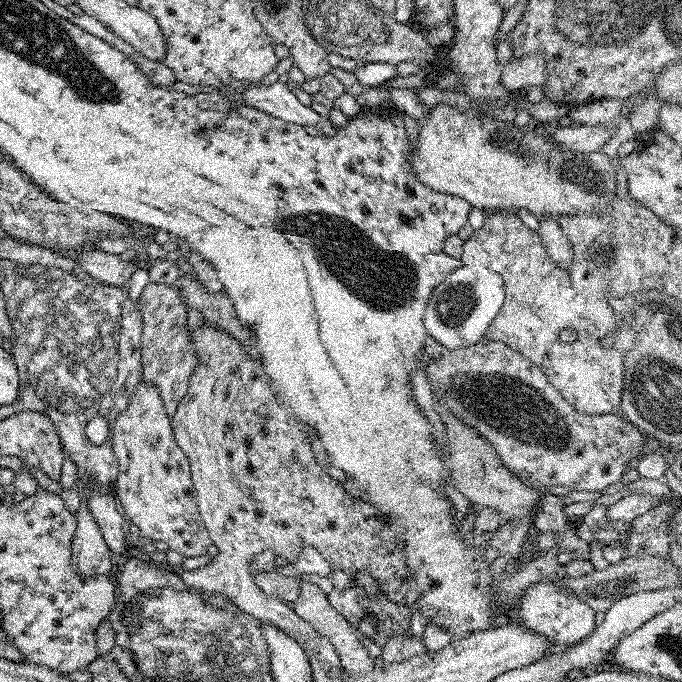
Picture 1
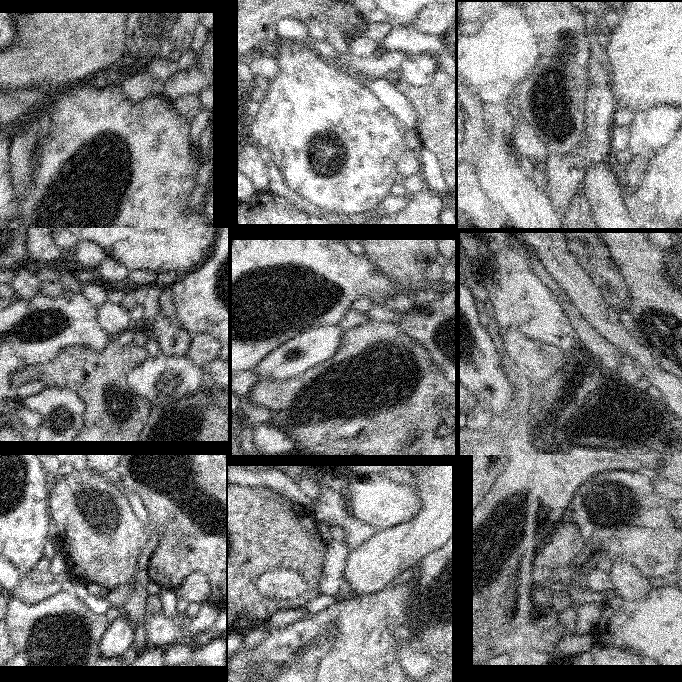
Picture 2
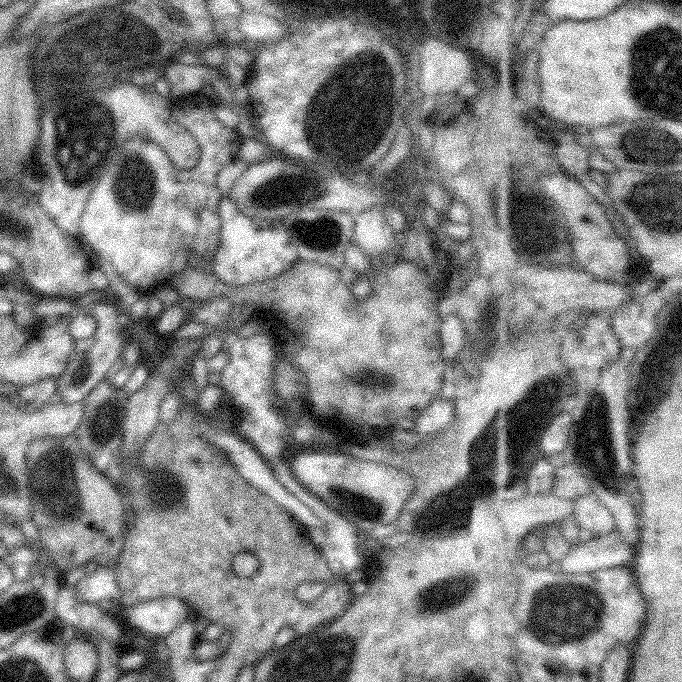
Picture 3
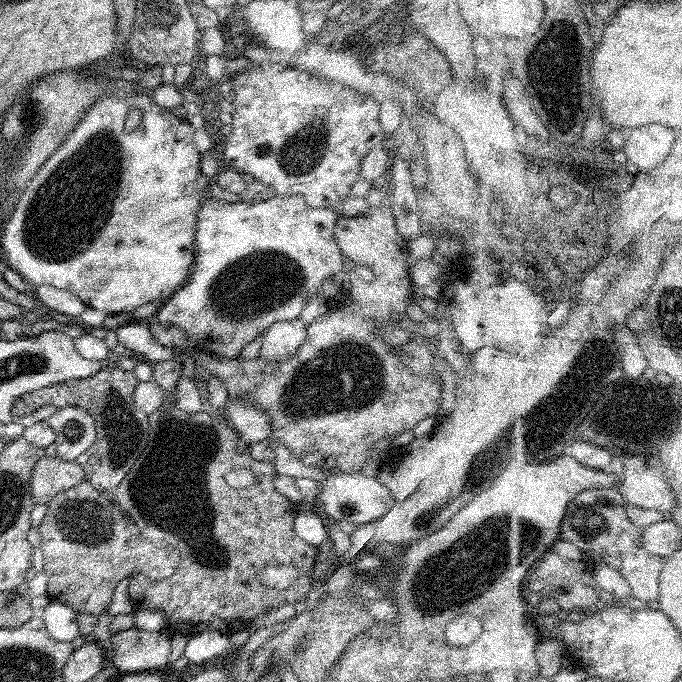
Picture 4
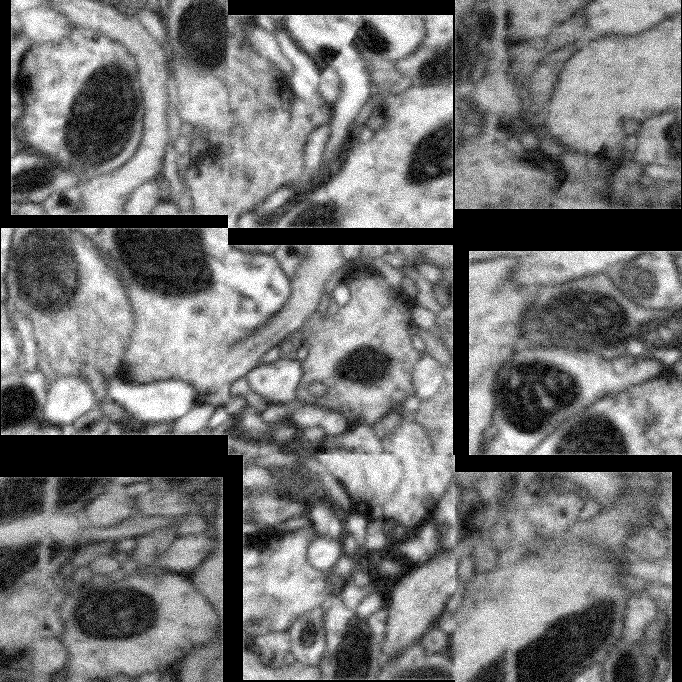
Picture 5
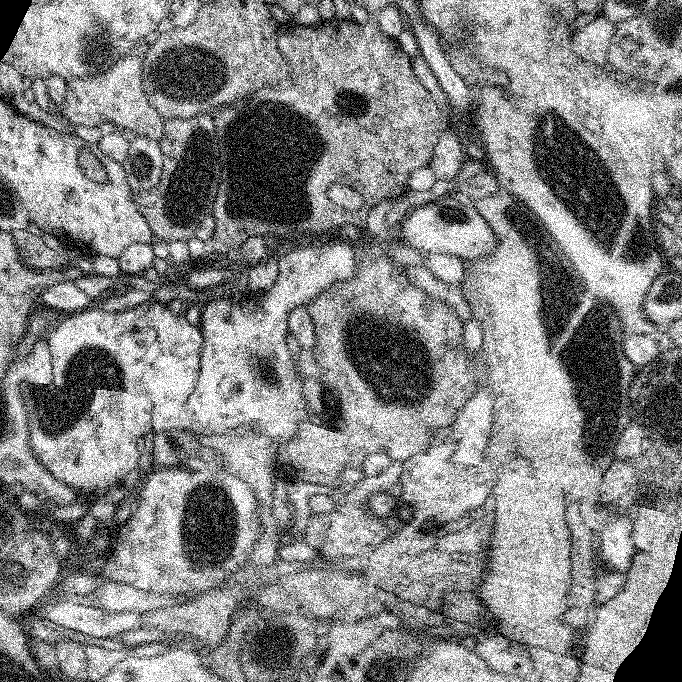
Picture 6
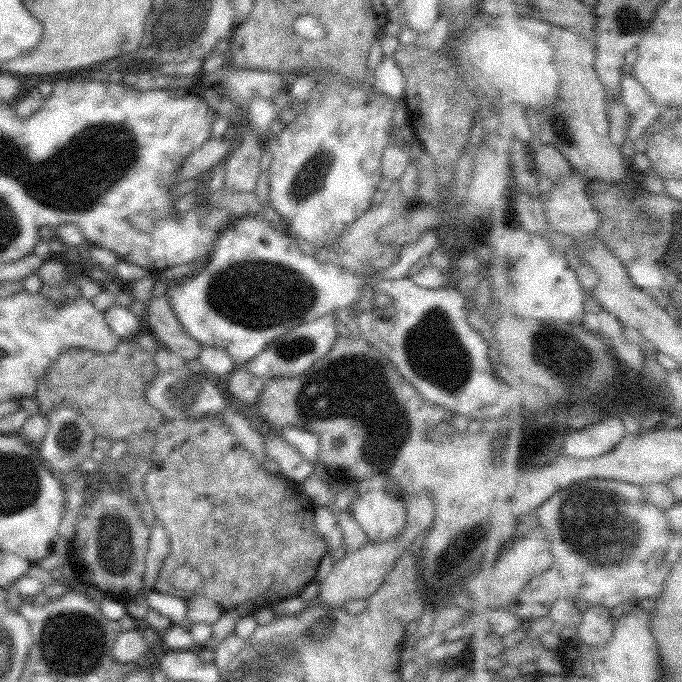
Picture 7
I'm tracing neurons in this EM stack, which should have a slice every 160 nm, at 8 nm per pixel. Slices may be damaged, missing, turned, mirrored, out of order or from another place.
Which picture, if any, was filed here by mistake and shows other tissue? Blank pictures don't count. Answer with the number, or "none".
1

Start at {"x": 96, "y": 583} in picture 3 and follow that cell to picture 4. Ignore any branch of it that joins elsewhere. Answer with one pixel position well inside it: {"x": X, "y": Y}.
{"x": 60, "y": 622}

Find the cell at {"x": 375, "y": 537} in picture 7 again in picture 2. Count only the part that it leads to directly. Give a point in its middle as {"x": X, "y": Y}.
{"x": 376, "y": 502}

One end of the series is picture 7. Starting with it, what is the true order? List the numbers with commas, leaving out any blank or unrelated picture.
7, 2, 4, 6, 5, 3

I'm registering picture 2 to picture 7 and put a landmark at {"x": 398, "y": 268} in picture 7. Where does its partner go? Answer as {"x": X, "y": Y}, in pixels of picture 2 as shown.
{"x": 421, "y": 263}

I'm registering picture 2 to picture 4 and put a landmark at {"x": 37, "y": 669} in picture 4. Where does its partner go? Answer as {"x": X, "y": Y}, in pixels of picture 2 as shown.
{"x": 65, "y": 640}

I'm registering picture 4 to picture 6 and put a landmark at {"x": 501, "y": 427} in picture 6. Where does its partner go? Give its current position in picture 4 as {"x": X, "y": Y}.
{"x": 480, "y": 365}

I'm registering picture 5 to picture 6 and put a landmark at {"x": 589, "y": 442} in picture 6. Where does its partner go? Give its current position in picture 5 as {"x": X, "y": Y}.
{"x": 607, "y": 584}

